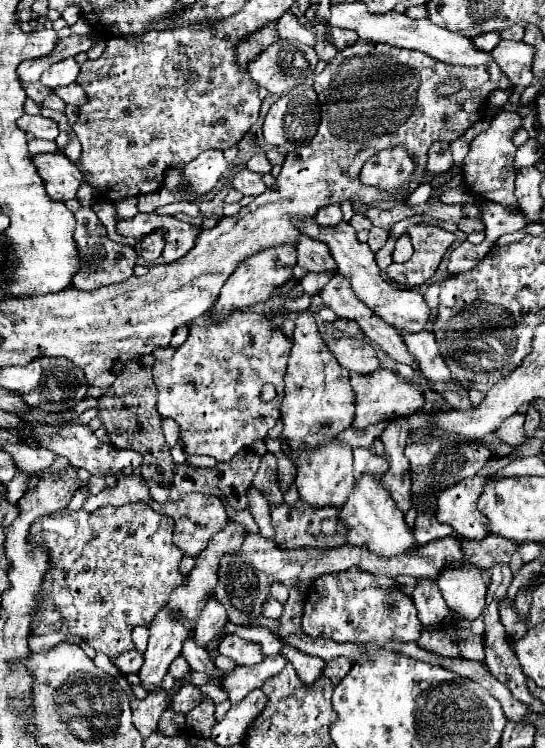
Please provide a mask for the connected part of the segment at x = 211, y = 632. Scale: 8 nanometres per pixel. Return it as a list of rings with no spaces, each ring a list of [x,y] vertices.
[[[210,598],[198,618],[198,624],[192,632],[192,638],[196,638],[198,646],[204,646],[208,648],[208,644],[216,638],[222,636],[224,632],[224,626],[226,626],[228,618],[226,618],[226,612],[224,612],[224,606],[220,606],[214,598]]]

